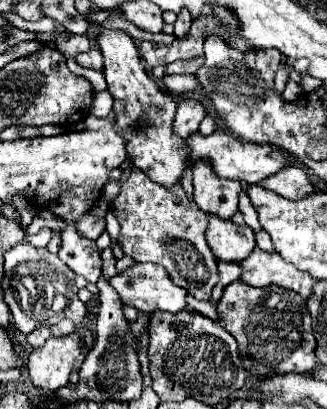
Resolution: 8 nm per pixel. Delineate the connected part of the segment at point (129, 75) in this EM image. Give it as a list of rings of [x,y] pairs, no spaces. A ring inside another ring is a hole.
[[[102,30],[98,38],[100,52],[104,56],[104,76],[108,84],[108,92],[114,98],[116,112],[116,132],[126,140],[126,152],[136,168],[140,168],[152,182],[164,184],[172,188],[188,162],[188,146],[186,142],[172,132],[172,122],[176,116],[176,102],[170,94],[160,90],[160,86],[148,78],[140,52],[134,40],[122,30]],[[146,120],[146,128],[134,128],[132,124]]]

